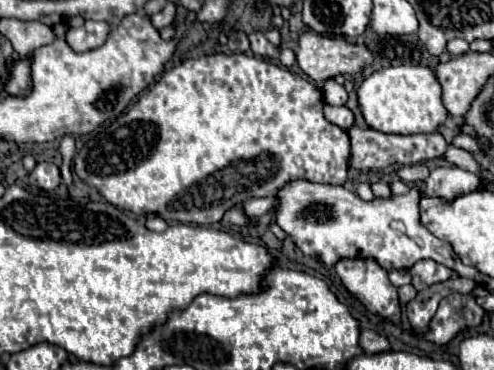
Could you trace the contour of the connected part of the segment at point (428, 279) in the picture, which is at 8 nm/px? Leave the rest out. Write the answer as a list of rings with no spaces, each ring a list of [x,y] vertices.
[[[419,260],[409,270],[409,274],[411,274],[411,284],[415,286],[415,290],[423,290],[435,282],[443,282],[453,276],[453,272],[447,266],[435,262],[435,260]]]

